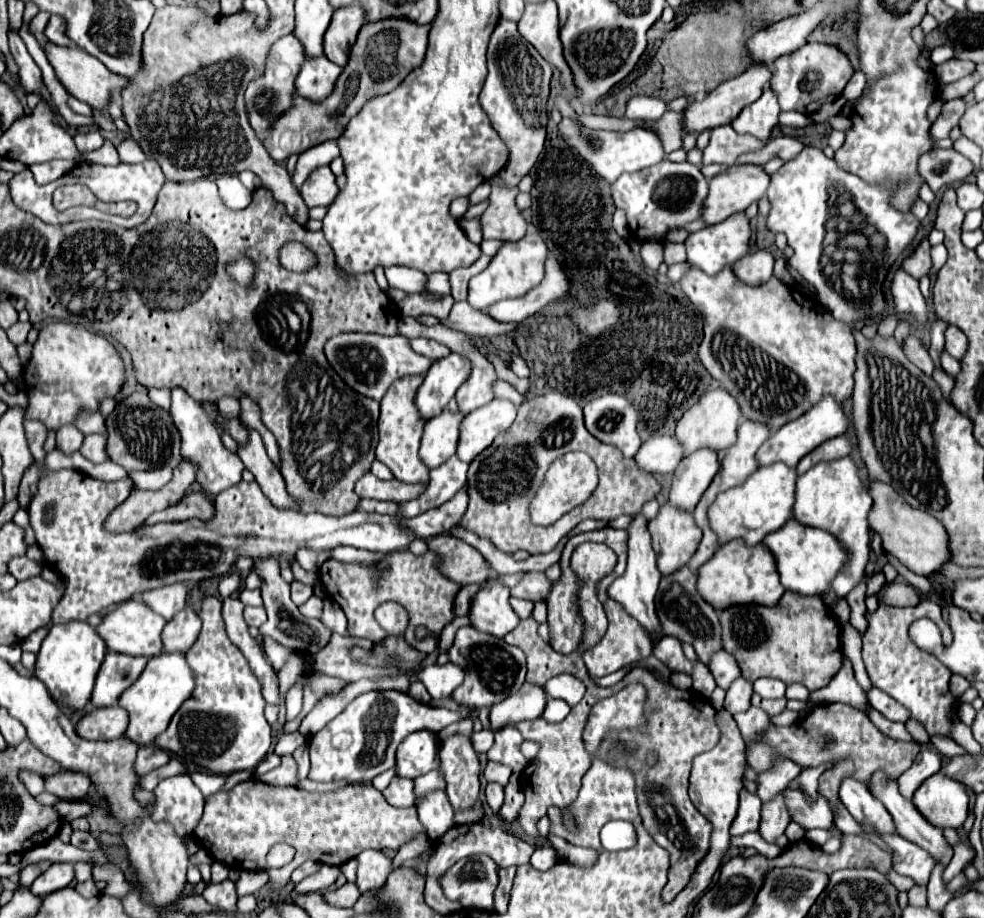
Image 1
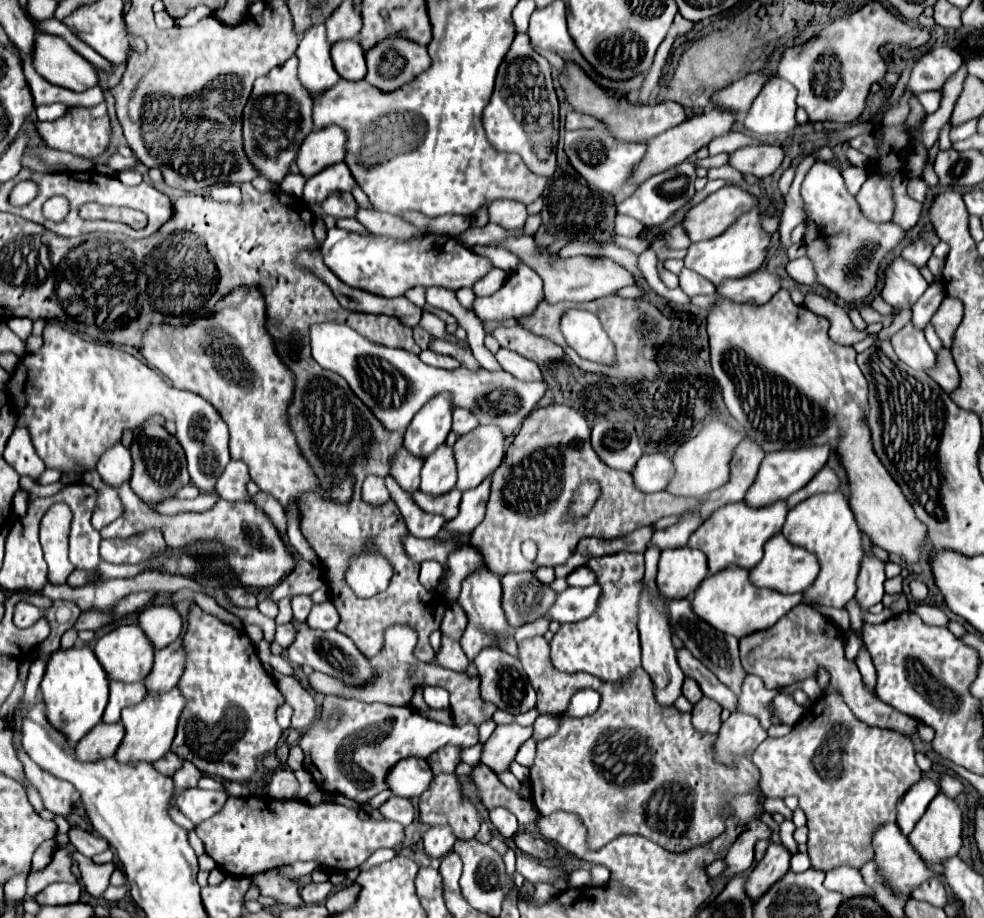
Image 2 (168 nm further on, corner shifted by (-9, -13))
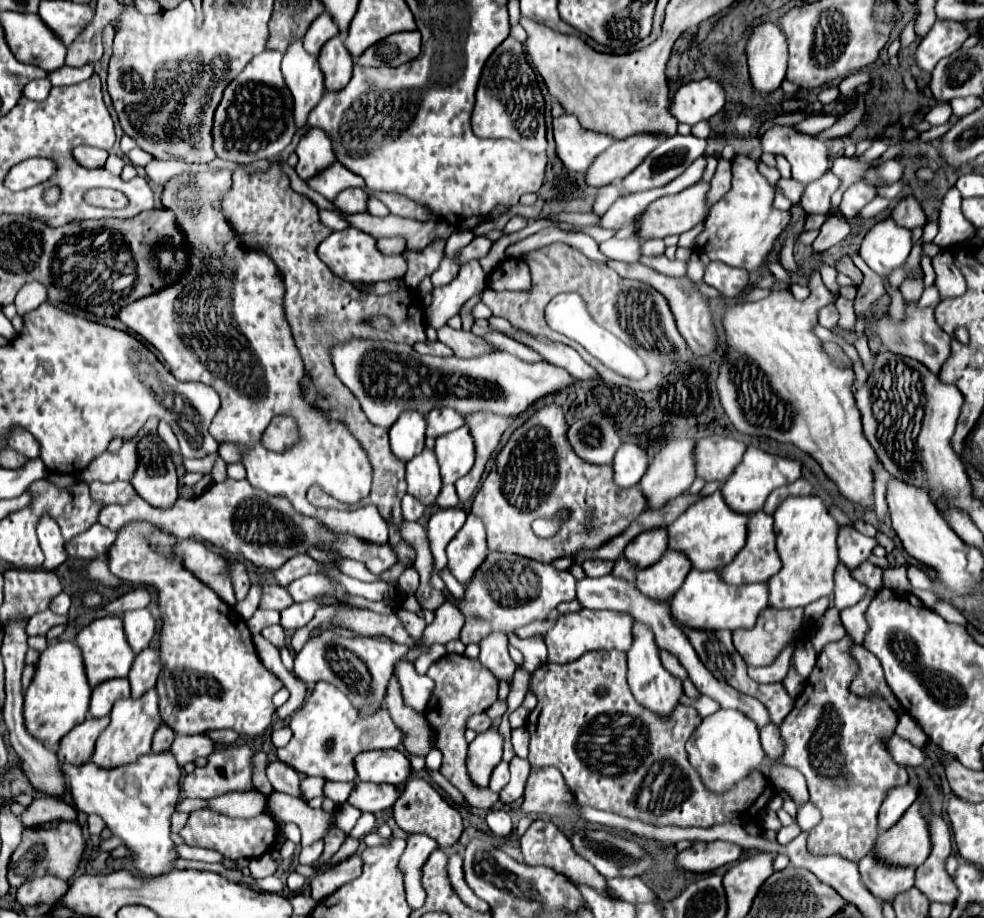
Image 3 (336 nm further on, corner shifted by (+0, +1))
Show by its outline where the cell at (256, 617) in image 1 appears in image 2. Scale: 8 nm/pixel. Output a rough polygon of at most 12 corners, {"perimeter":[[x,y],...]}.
{"perimeter":[[292,622],[276,628],[276,642],[288,648],[296,640]]}

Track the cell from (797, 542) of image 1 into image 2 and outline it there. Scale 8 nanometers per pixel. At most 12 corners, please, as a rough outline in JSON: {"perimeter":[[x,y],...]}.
{"perimeter":[[782,534],[764,544],[750,582],[782,594],[806,590],[816,556]]}

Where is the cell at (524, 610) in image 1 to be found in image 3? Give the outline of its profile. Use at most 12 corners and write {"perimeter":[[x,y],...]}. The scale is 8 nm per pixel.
{"perimeter":[[531,622],[517,628],[519,638],[529,638],[535,634],[545,636],[549,622]]}

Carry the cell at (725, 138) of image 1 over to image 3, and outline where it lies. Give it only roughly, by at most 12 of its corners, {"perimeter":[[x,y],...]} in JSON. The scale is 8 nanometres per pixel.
{"perimeter":[[789,126],[761,136],[763,152],[783,154],[797,182],[829,168],[829,148]]}

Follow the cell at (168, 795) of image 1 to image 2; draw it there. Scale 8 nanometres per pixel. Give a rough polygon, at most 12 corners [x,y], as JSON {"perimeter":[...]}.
{"perimeter":[[190,788],[176,806],[198,826],[216,814],[228,794]]}

